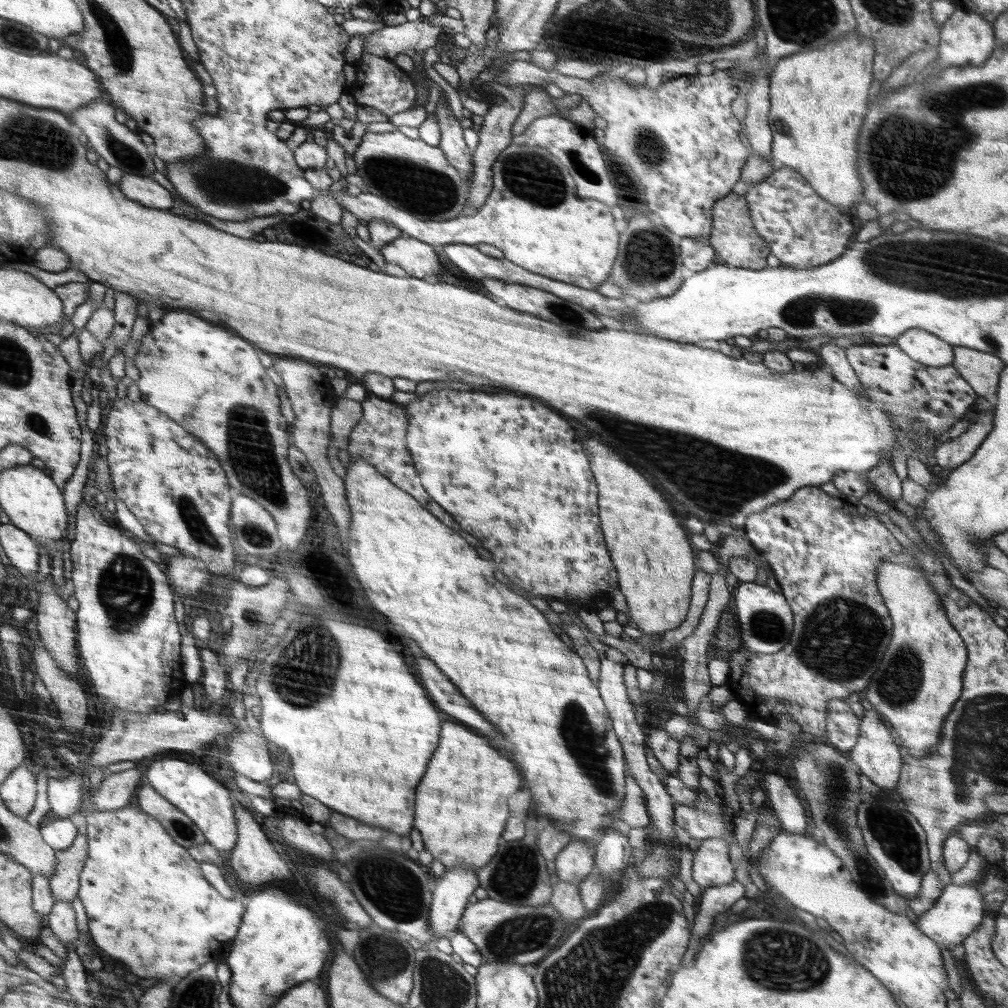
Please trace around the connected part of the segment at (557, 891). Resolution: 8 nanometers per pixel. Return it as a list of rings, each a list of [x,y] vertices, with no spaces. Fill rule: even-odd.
[[[561,881],[553,886],[552,896],[549,899],[549,903],[560,911],[561,917],[570,920],[573,925],[587,916],[580,893],[580,886]]]

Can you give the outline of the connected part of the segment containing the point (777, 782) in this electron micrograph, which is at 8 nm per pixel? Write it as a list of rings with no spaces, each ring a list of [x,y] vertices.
[[[768,773],[763,780],[766,801],[781,820],[782,830],[788,833],[805,834],[809,818],[806,816],[806,805],[786,783],[784,777]]]

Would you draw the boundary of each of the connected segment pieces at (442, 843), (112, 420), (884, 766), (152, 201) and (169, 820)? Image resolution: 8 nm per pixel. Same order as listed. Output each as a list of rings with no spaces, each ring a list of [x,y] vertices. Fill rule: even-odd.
[[[446,722],[446,726],[442,726],[442,746],[438,746],[434,762],[430,762],[430,774],[426,774],[426,782],[418,786],[418,820],[413,823],[413,827],[420,831],[424,847],[434,860],[442,862],[445,868],[465,864],[477,871],[496,856],[498,838],[505,832],[504,826],[509,823],[510,812],[506,800],[510,794],[518,792],[520,786],[522,780],[514,762],[492,750],[492,746],[484,738],[458,724]]]
[[[126,397],[118,398],[112,406],[105,432],[109,446],[108,459],[118,496],[156,542],[175,546],[186,556],[201,558],[207,562],[214,580],[230,577],[232,570],[235,574],[238,552],[232,542],[230,520],[233,520],[233,504],[237,494],[219,456],[201,438],[148,402],[134,402]]]
[[[874,709],[865,711],[860,719],[859,735],[856,744],[850,749],[850,758],[858,765],[859,772],[867,776],[874,784],[882,788],[896,788],[898,776],[901,776],[902,756],[898,752],[898,746],[894,738],[890,736],[890,730],[884,722],[880,722],[878,712]]]
[[[124,173],[119,184],[131,199],[141,202],[144,206],[168,211],[179,204],[174,194],[159,184],[152,176]]]
[[[146,785],[139,791],[139,806],[158,819],[170,832],[174,841],[190,850],[194,846],[209,843],[206,834],[190,815],[166,798],[154,785]]]

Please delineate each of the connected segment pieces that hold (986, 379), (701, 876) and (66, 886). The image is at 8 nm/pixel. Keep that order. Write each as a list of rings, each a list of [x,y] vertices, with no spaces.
[[[953,346],[951,366],[970,384],[978,397],[997,394],[1001,374],[1007,366],[995,354]]]
[[[710,838],[702,841],[692,855],[692,879],[704,890],[730,885],[735,880],[735,867],[730,860],[728,840]]]
[[[80,834],[76,843],[64,851],[58,851],[57,871],[52,877],[52,893],[56,903],[61,900],[74,902],[81,890],[81,875],[90,859],[88,835]]]

